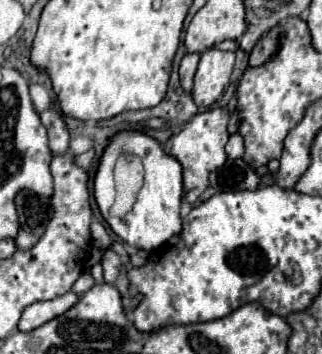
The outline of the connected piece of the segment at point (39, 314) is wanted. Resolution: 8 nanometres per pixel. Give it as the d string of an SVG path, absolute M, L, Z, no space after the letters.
M67 292L59 298L53 298L53 300L47 300L47 302L35 302L31 306L27 306L23 310L21 320L19 320L19 330L21 332L31 332L31 330L39 328L41 324L53 320L55 316L61 316L63 312L67 312L77 300L79 300L77 294Z

